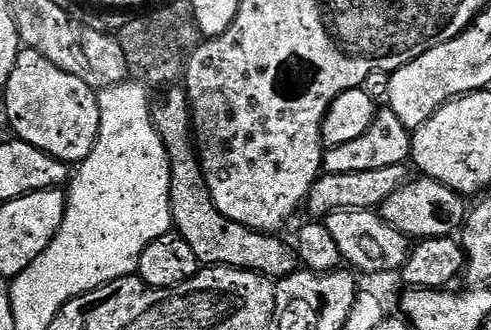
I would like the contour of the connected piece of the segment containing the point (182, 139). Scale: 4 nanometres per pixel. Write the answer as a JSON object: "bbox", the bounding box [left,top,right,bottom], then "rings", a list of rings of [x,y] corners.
{"bbox":[152,84,300,280],"rings":[[[174,84],[165,91],[162,99],[155,101],[152,106],[154,127],[157,128],[166,155],[170,161],[170,211],[174,217],[173,229],[184,240],[188,240],[192,252],[196,252],[199,263],[207,266],[234,266],[238,270],[254,270],[257,274],[264,274],[271,280],[287,278],[289,274],[299,269],[300,263],[295,247],[290,246],[284,239],[278,238],[277,233],[253,230],[244,224],[236,224],[236,220],[228,220],[224,212],[216,208],[212,196],[208,192],[208,184],[204,180],[202,162],[198,158],[198,147],[194,137],[194,115],[190,112],[190,98],[181,85]]]}

